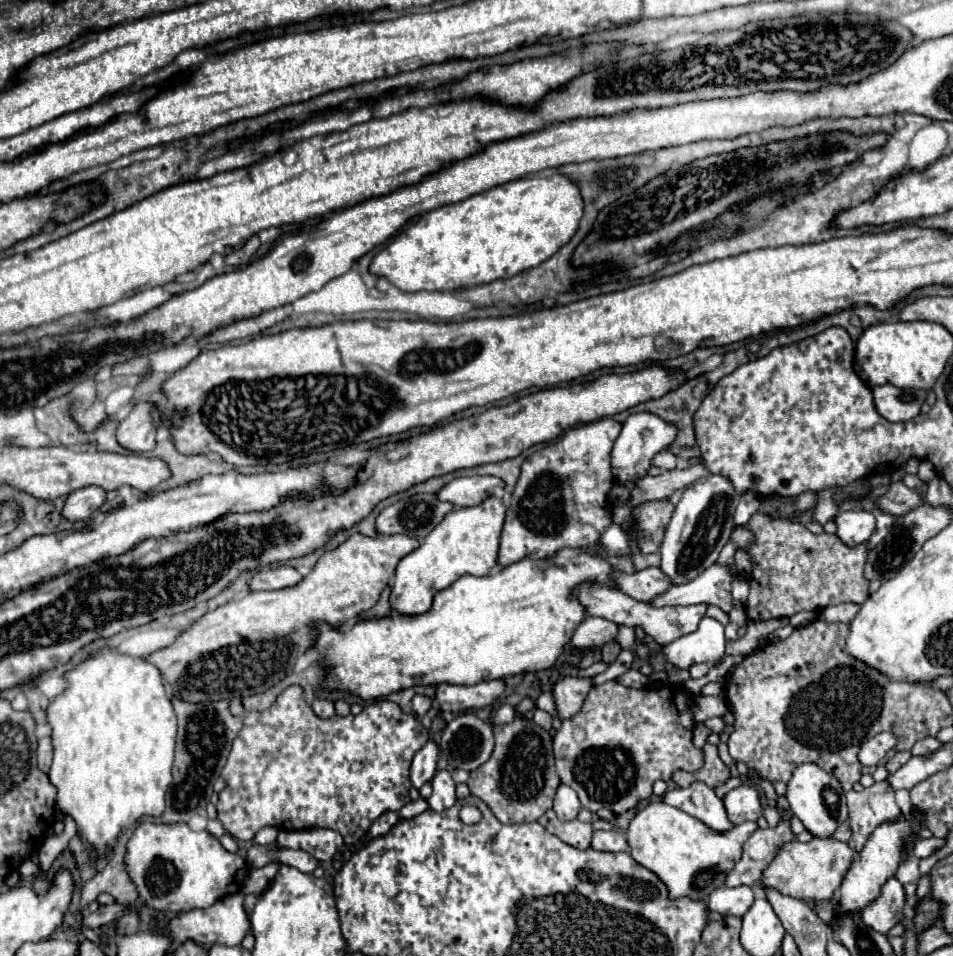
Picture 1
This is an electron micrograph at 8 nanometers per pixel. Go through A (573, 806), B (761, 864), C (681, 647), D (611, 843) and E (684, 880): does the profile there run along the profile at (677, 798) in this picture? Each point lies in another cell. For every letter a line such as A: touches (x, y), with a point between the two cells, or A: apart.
A: apart
B: apart
C: apart
D: apart
E: touches (697, 818)

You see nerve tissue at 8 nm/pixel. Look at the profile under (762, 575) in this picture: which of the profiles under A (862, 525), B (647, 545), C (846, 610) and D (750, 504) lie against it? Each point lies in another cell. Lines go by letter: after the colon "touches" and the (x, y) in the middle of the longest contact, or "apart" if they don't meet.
A: touches (849, 545)
B: apart
C: touches (841, 603)
D: touches (752, 515)

